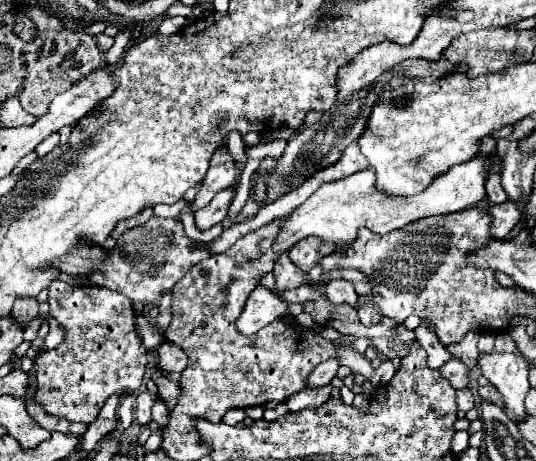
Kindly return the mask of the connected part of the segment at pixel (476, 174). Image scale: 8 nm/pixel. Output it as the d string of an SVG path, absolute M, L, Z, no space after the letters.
M479 155L467 163L451 167L445 175L437 177L425 191L411 195L411 197L387 197L387 193L379 191L375 185L375 171L363 169L351 177L341 181L321 185L303 205L299 205L289 219L281 225L275 253L289 251L297 241L313 235L321 241L331 243L353 243L355 235L361 227L367 227L373 233L389 233L393 229L401 229L411 221L431 215L445 215L463 211L473 207L481 199L485 199L485 183L491 173L501 171L501 157L499 155Z

